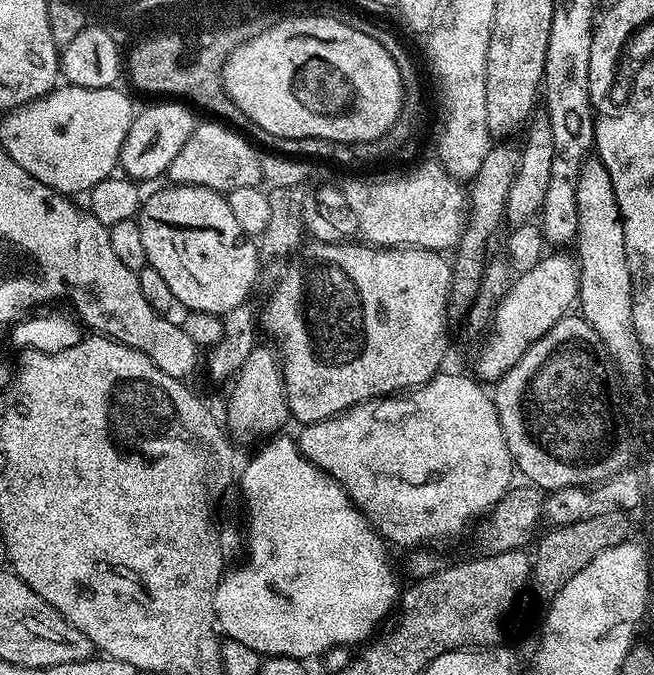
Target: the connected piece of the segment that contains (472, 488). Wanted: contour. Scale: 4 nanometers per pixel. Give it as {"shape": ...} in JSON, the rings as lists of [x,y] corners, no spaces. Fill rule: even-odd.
{"shape":[[[444,370],[418,388],[405,390],[399,394],[389,394],[364,400],[360,404],[353,406],[353,408],[347,408],[338,416],[331,416],[322,422],[305,424],[299,429],[301,431],[300,436],[298,435],[300,452],[310,463],[321,468],[326,475],[334,477],[346,489],[348,496],[356,503],[357,508],[368,517],[372,527],[384,537],[385,541],[391,542],[393,545],[396,543],[424,546],[427,545],[424,544],[427,540],[448,540],[451,536],[458,535],[471,520],[478,519],[477,521],[479,521],[485,513],[491,510],[508,493],[509,488],[513,487],[514,484],[514,480],[512,480],[512,472],[514,476],[512,452],[509,450],[506,438],[502,434],[500,409],[497,401],[493,397],[491,400],[483,392],[482,389],[484,388],[472,376],[471,378]]]}

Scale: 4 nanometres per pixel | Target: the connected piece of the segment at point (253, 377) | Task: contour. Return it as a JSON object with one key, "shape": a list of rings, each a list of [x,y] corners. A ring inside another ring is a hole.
{"shape":[[[255,346],[246,354],[240,371],[234,377],[236,385],[232,388],[232,397],[228,400],[229,414],[227,423],[240,428],[245,424],[252,432],[276,434],[281,431],[284,419],[289,419],[288,398],[284,394],[284,369],[282,360],[271,347]],[[276,355],[276,356],[275,356]]]}

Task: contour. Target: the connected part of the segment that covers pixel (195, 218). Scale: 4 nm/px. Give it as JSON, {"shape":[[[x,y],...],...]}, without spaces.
{"shape":[[[173,184],[160,188],[153,196],[145,195],[138,219],[142,230],[142,247],[146,250],[147,267],[158,270],[170,285],[173,301],[192,312],[205,312],[224,318],[228,313],[245,307],[246,299],[256,284],[260,272],[257,241],[238,226],[228,205],[225,193],[216,192],[201,184]]]}

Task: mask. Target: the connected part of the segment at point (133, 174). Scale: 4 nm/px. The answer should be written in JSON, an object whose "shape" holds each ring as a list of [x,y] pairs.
{"shape":[[[156,103],[160,104],[146,109],[145,112],[137,111],[133,115],[132,125],[126,134],[126,142],[120,151],[119,167],[123,175],[136,182],[152,180],[155,176],[163,177],[168,171],[170,162],[174,162],[175,156],[178,155],[178,150],[186,146],[186,138],[190,138],[198,123],[197,117],[192,117],[193,109],[187,103]]]}

